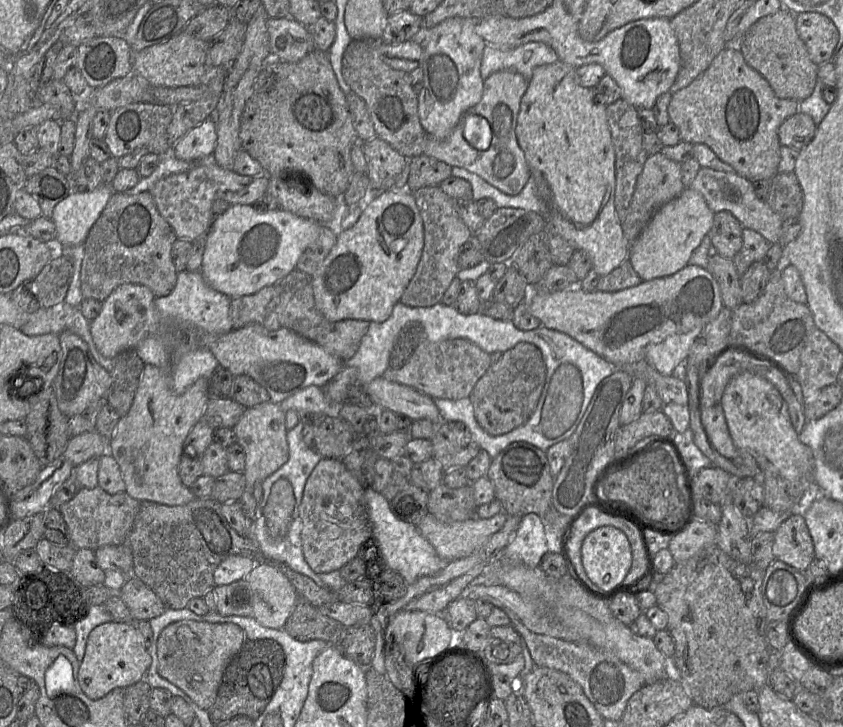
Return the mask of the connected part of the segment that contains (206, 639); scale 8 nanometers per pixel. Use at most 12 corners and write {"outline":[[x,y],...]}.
{"outline":[[173,622],[158,673],[199,708],[245,641],[233,623]]}

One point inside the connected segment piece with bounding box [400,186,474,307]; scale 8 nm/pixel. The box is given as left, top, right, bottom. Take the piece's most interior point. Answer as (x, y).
(445, 233)

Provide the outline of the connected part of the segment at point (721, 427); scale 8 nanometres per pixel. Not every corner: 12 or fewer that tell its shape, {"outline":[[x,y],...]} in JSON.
{"outline":[[720,403],[701,409],[709,444],[727,459],[738,456]]}

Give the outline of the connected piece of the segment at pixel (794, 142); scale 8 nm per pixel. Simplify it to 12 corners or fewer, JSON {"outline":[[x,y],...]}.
{"outline":[[797,112],[779,126],[781,146],[801,151],[817,125]]}

